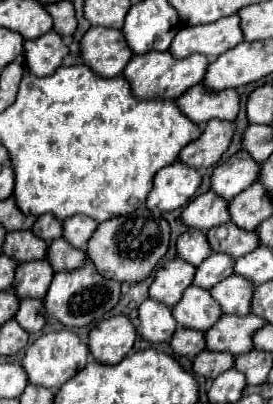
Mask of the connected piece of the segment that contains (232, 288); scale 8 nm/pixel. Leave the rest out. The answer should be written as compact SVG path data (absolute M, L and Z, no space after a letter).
M229 276L211 288L213 300L219 304L223 314L245 316L251 312L253 284L241 276Z

